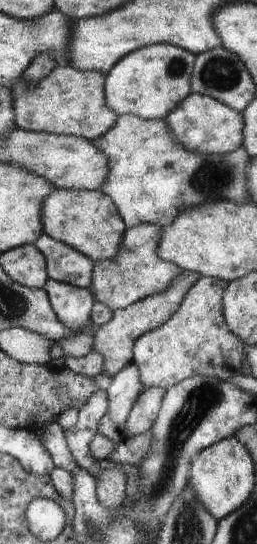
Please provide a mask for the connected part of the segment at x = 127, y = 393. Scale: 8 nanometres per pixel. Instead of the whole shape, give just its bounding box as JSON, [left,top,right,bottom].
[99,362,145,444]

